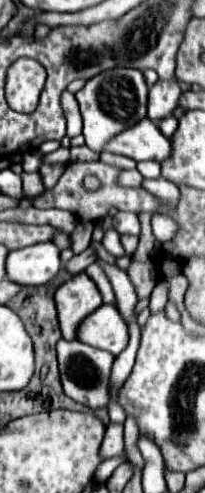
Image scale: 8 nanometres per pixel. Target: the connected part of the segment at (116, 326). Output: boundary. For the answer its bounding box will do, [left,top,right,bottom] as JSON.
[79,305,129,357]

